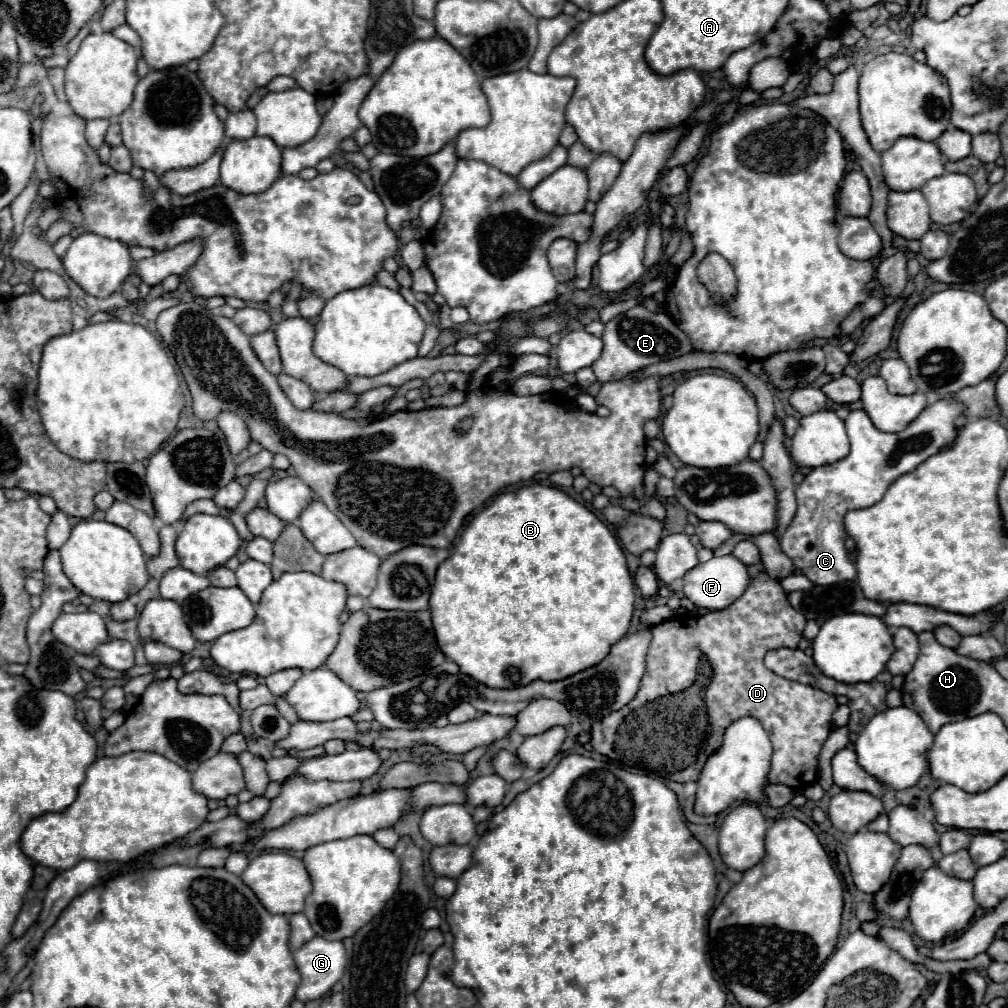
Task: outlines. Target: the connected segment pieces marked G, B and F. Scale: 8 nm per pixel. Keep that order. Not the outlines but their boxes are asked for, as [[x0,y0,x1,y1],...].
[[292,936,346,1002],[430,484,636,688],[682,554,750,610]]

